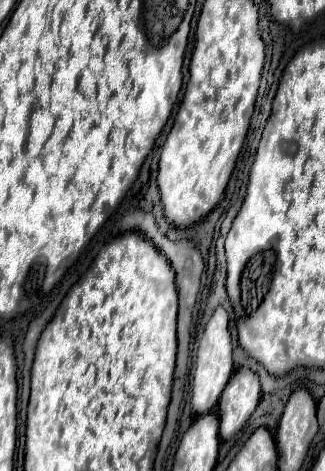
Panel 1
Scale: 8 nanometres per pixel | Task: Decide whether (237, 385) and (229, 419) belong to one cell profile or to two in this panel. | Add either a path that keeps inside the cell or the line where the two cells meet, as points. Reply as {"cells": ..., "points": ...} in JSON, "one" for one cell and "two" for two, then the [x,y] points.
{"cells":"one","points":[[229,416]]}

